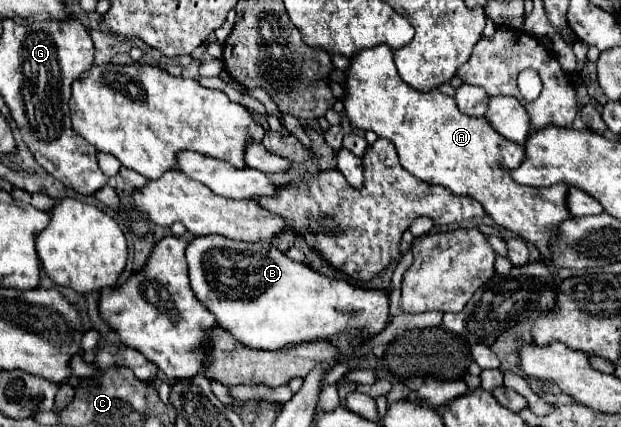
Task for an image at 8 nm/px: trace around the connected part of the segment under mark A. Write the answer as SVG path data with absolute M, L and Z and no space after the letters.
M377 45L351 57L343 83L343 105L355 129L375 131L395 145L403 169L411 175L429 185L443 185L457 195L477 199L497 225L531 241L549 259L547 245L557 225L569 219L565 209L567 185L533 189L515 183L507 169L523 161L523 147L501 139L483 117L465 117L453 97L437 89L425 93L411 89L399 77L389 45Z

